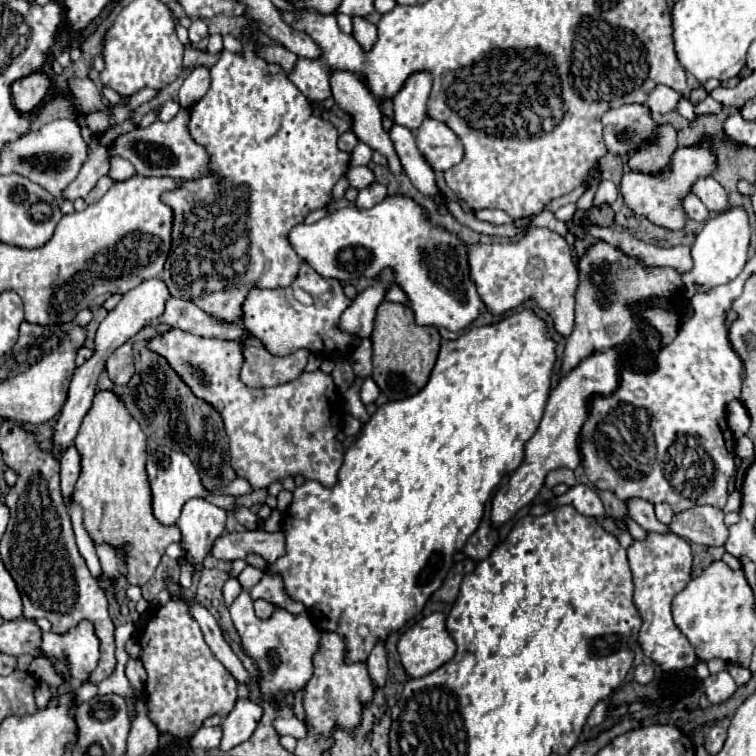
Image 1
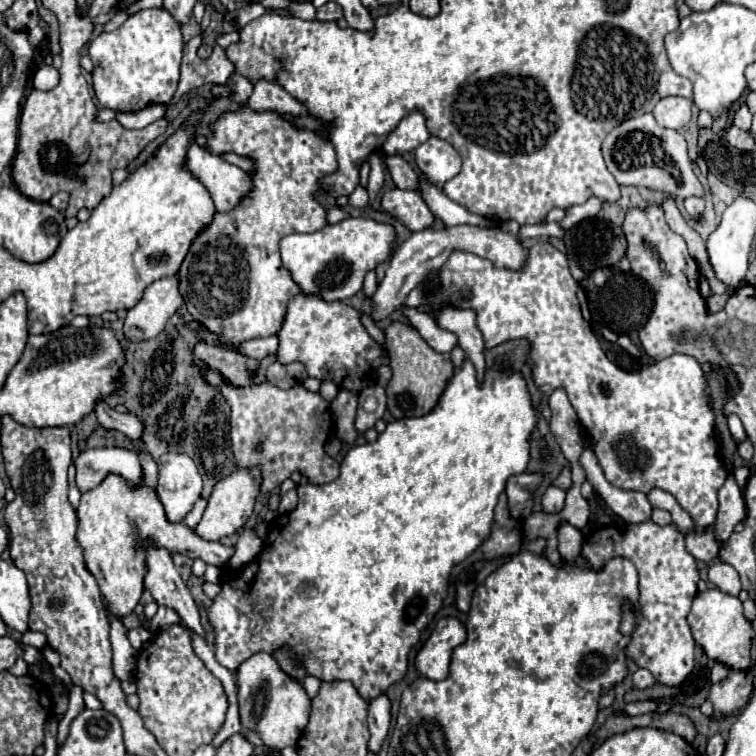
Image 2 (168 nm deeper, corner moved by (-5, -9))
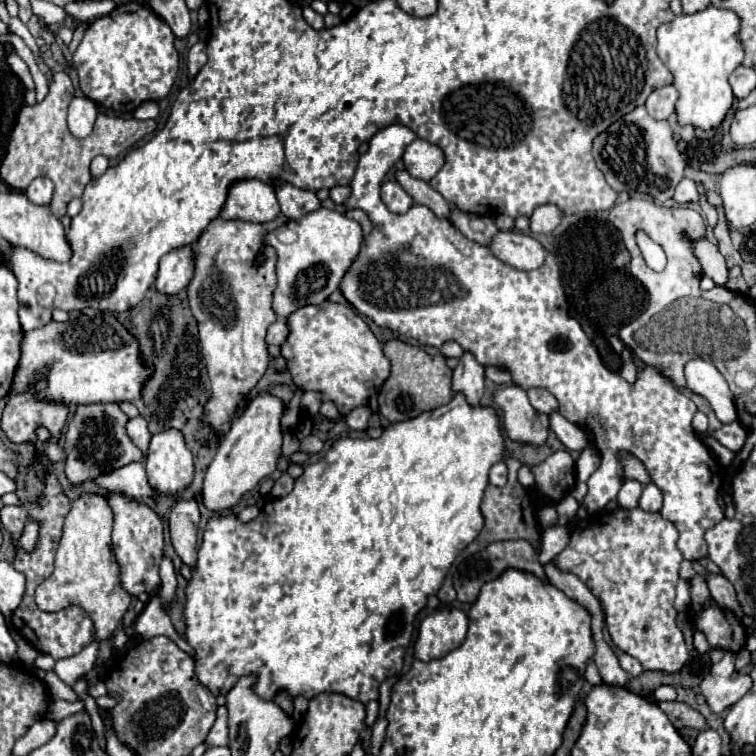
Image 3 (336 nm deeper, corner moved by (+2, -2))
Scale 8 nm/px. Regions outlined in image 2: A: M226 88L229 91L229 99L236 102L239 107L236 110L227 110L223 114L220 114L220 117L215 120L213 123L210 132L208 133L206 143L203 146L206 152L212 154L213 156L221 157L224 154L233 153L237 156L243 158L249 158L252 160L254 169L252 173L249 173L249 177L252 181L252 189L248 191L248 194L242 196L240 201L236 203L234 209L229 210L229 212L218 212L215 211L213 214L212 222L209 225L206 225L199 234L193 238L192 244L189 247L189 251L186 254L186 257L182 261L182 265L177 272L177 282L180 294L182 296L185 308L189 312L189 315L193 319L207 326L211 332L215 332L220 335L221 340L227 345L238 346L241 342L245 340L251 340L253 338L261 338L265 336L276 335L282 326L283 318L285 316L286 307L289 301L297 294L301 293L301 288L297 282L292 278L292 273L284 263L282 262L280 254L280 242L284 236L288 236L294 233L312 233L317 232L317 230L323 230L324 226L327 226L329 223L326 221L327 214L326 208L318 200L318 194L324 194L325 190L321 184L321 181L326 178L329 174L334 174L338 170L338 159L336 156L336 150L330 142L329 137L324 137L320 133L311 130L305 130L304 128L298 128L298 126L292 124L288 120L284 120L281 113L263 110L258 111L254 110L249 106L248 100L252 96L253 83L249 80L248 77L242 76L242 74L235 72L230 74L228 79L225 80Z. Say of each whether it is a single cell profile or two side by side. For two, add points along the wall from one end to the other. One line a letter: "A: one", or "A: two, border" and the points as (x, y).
A: one

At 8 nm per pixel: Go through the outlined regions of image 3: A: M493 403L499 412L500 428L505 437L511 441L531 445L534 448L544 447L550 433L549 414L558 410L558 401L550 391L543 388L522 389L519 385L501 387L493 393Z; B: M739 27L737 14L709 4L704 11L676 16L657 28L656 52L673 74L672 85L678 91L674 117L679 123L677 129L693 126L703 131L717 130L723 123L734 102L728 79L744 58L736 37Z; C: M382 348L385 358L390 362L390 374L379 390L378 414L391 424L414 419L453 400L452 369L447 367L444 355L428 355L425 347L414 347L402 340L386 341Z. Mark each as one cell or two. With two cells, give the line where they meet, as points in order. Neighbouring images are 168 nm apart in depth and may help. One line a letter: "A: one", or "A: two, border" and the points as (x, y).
A: two, border (526, 390), (528, 401), (538, 411), (544, 412), (547, 415)
B: one
C: one

